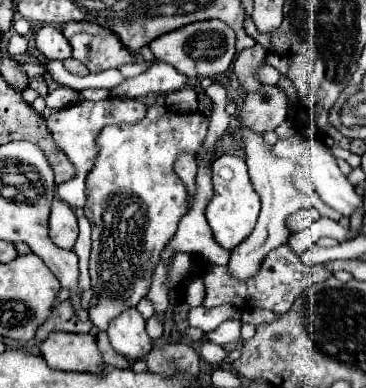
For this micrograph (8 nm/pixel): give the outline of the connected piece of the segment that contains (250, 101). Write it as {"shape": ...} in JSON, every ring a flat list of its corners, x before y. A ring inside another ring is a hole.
{"shape":[[265,85,257,93,247,95,239,117,241,125,247,125,247,129,255,129,255,133,267,133,287,119,287,111,289,105,285,93,275,85]]}

